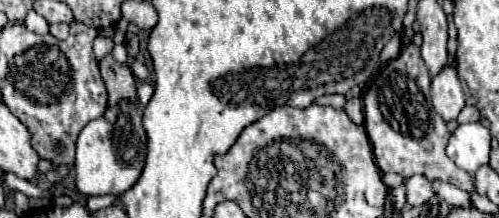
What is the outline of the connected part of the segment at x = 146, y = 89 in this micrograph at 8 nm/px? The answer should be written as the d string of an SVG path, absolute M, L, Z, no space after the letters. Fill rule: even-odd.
M142 81L137 83L136 91L138 102L140 102L142 106L146 106L153 96L154 87L150 81Z

